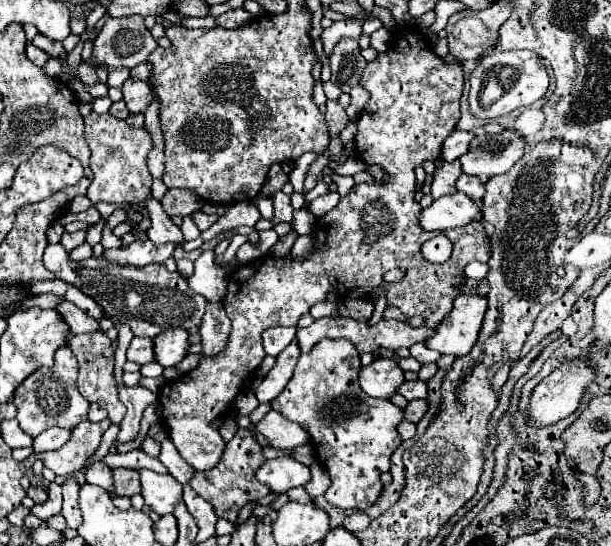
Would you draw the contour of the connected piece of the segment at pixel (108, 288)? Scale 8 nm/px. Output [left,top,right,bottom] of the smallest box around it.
[44,244,208,338]

